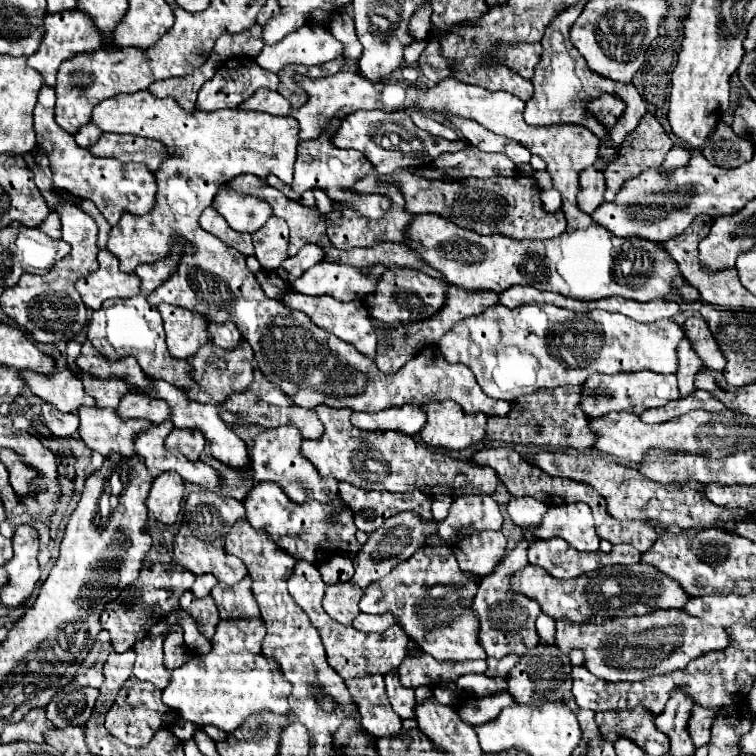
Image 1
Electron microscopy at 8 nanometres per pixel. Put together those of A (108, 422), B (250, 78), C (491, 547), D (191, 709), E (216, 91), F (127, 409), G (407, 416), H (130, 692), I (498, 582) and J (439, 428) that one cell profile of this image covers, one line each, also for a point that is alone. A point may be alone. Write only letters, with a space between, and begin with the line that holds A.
A
B E
C
D
F
G
H
I
J

